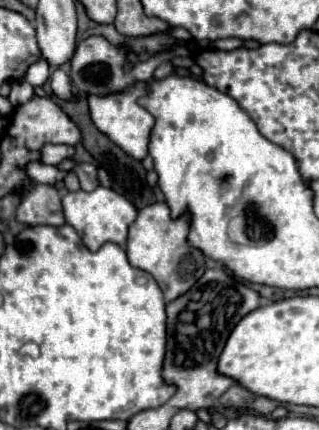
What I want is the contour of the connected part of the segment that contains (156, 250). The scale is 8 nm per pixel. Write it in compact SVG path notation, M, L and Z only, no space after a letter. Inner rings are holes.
M166 203L146 205L144 209L140 209L136 221L130 225L128 243L126 243L128 261L138 269L148 271L156 279L156 283L164 293L166 303L184 295L196 283L196 279L202 277L206 269L202 251L186 245L186 233L188 233L186 219L174 221L170 217L170 207Z

